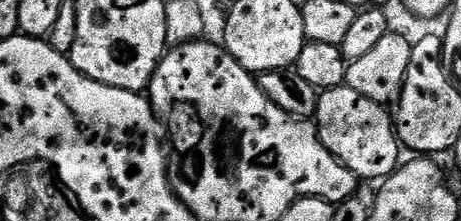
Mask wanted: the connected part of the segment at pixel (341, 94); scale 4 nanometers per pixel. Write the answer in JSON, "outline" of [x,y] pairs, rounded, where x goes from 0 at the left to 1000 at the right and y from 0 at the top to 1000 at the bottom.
{"outline":[[[753,385],[694,416],[683,525],[688,615],[746,756],[774,792],[777,814],[833,819],[872,733],[874,670],[861,624],[855,525],[835,502],[842,498],[829,471],[787,439],[787,421],[770,421],[770,403]]]}

